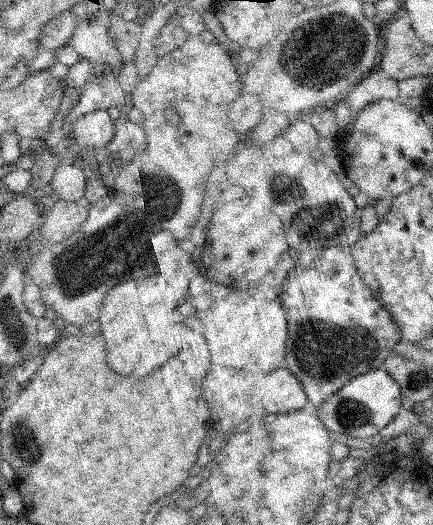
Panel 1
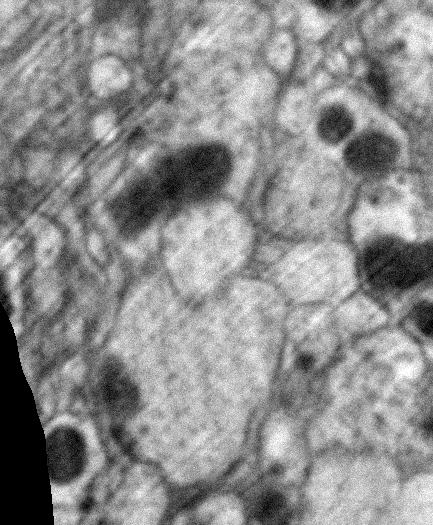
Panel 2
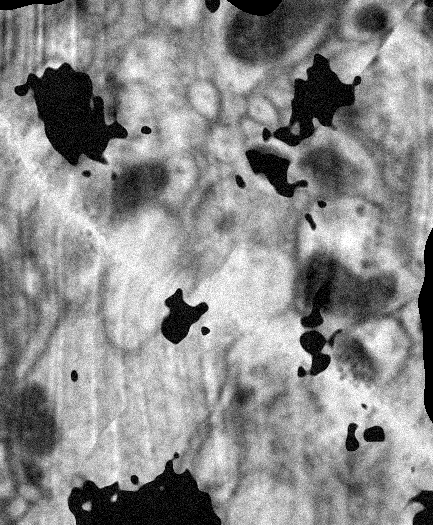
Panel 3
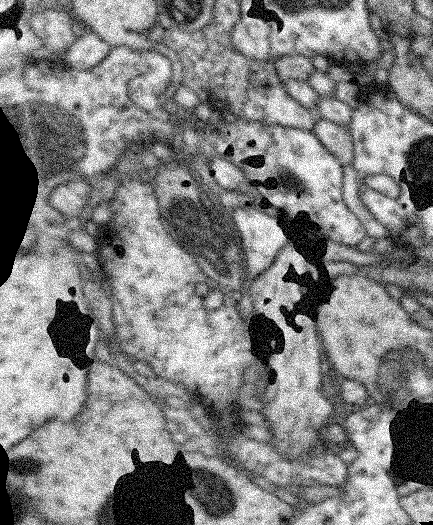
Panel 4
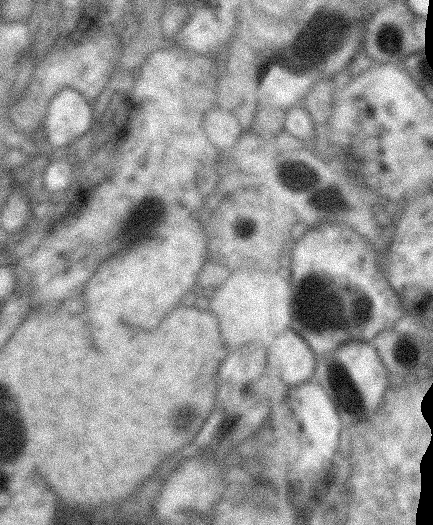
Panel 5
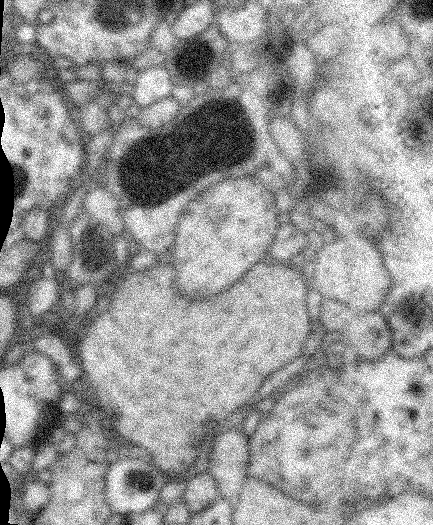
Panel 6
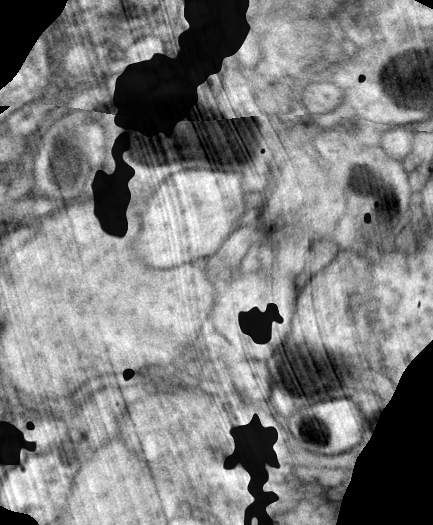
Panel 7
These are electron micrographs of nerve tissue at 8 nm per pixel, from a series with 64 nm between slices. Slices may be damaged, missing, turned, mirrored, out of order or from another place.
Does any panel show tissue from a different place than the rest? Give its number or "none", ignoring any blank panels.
4

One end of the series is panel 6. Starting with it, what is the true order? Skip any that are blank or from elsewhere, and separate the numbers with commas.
6, 7, 1, 2, 3, 5

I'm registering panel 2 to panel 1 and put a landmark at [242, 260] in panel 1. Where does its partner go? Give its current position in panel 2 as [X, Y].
[305, 213]

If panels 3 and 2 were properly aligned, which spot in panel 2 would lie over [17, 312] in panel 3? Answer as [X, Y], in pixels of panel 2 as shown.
[84, 273]

